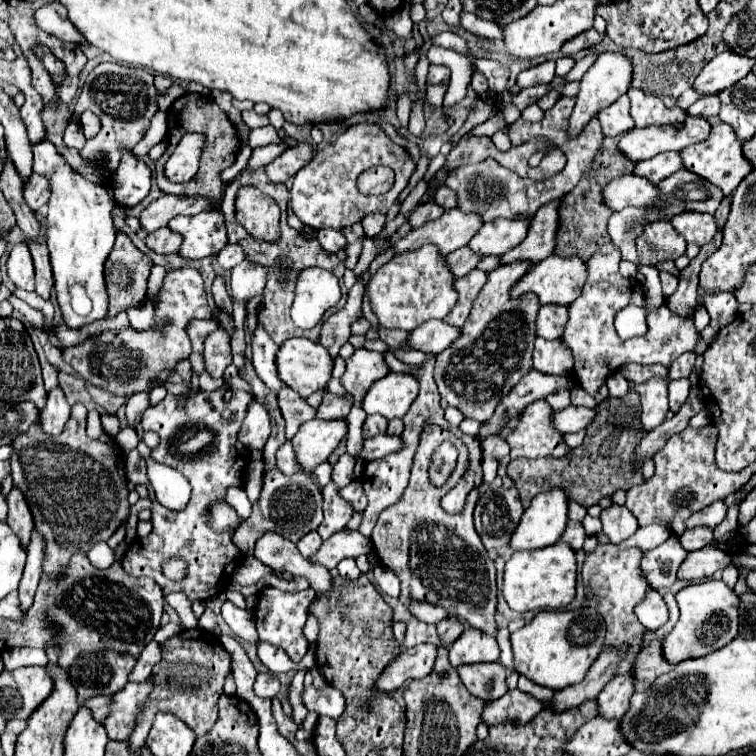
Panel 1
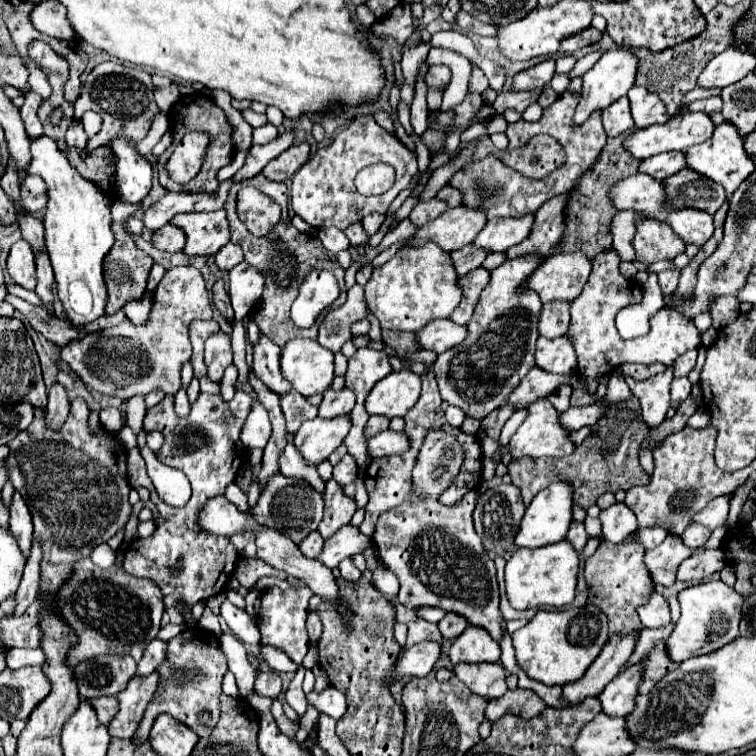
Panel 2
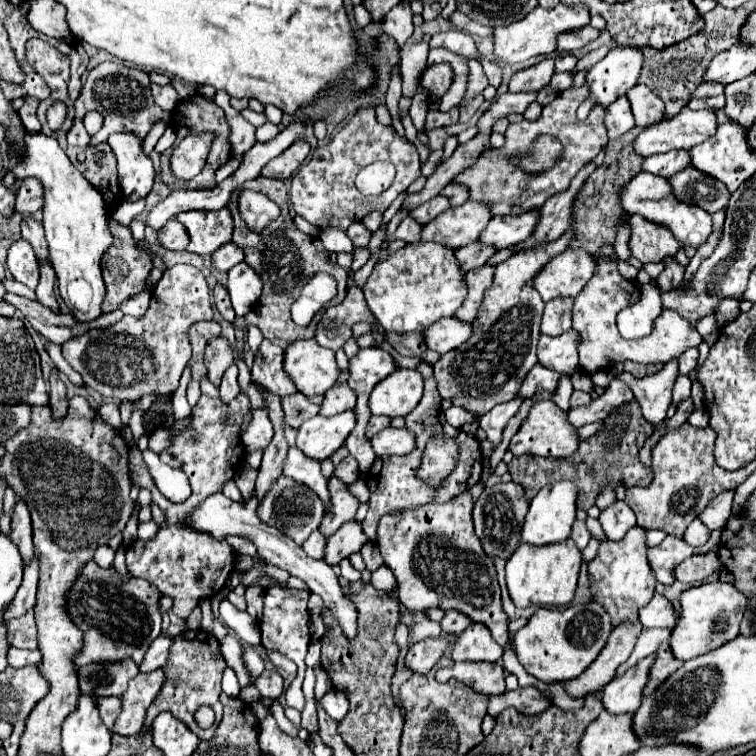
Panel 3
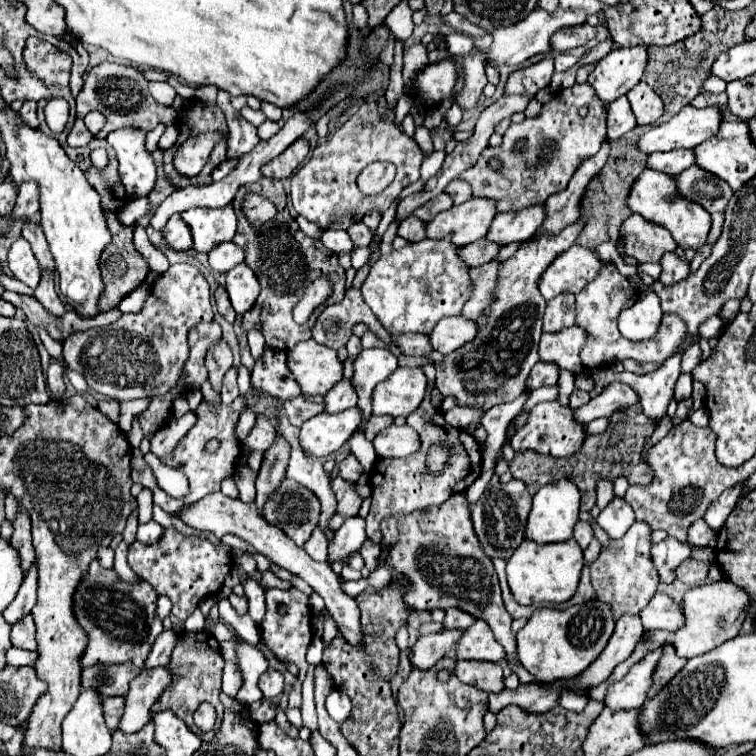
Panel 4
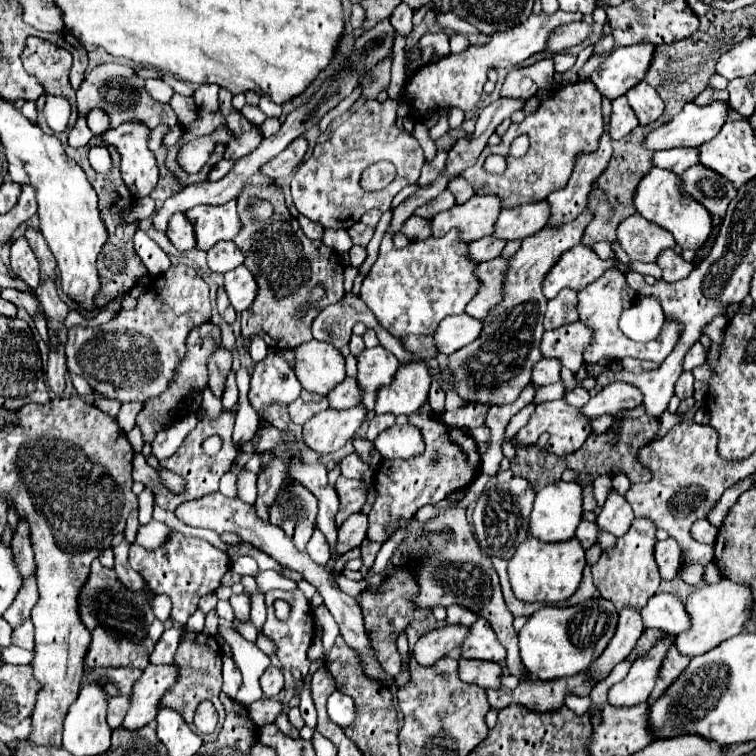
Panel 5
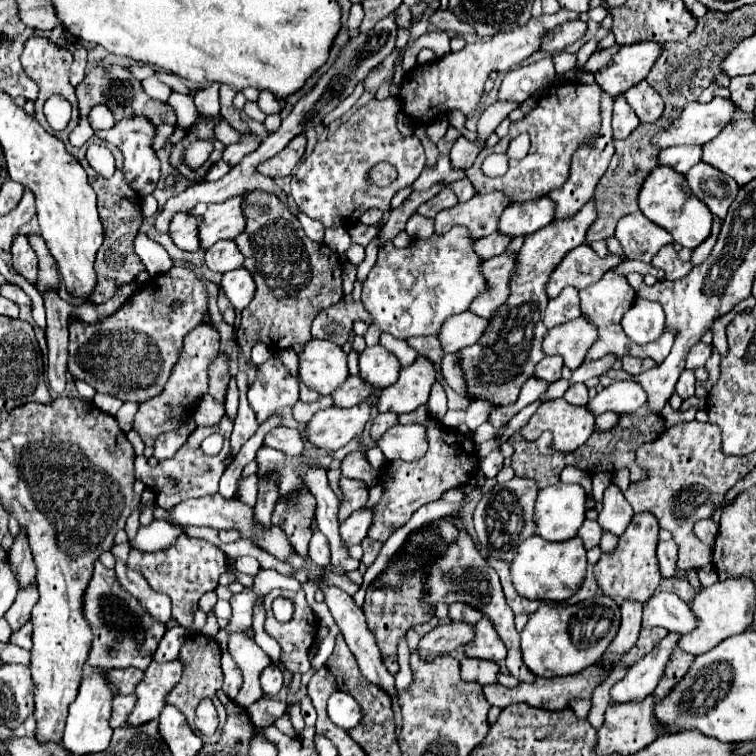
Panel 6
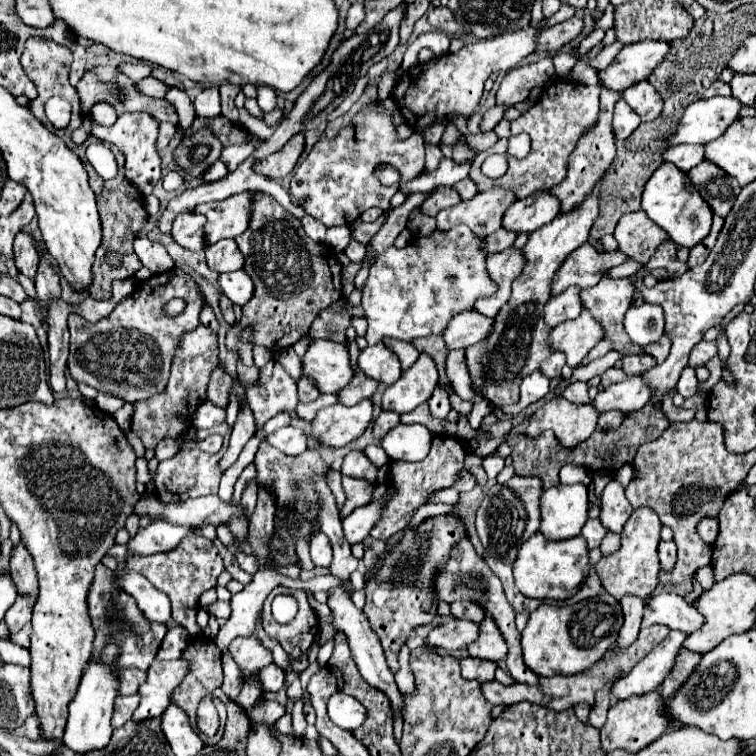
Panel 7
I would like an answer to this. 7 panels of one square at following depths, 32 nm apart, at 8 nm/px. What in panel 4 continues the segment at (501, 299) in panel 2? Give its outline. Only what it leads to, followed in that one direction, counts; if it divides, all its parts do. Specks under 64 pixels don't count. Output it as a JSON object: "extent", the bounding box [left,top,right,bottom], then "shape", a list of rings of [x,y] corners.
{"extent":[436,222,578,410],"shape":[[[578,222],[570,224],[558,238],[542,238],[542,242],[522,242],[518,252],[500,264],[494,300],[484,314],[476,320],[478,332],[466,346],[444,356],[444,362],[436,364],[436,388],[442,396],[454,396],[458,406],[490,410],[496,404],[512,402],[522,394],[522,384],[538,362],[538,342],[542,336],[542,314],[546,300],[538,290],[538,274],[550,266],[550,262],[568,250],[578,238]]]}

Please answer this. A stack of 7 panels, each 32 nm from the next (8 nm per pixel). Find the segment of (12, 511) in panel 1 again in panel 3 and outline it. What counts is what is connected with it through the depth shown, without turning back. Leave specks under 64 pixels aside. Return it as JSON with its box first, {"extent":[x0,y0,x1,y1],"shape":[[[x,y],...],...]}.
{"extent":[10,496,34,564],"shape":[[[16,496],[16,506],[12,514],[12,532],[10,536],[14,538],[14,544],[18,546],[24,564],[30,562],[30,554],[34,554],[34,542],[32,542],[32,522],[30,522],[30,512],[26,504],[22,502],[20,496]]]}

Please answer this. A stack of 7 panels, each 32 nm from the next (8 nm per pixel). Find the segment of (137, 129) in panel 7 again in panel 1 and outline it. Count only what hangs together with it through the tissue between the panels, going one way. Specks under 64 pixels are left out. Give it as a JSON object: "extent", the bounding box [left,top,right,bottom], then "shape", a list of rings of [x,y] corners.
{"extent":[112,150,150,208],"shape":[[[126,150],[118,170],[112,174],[112,190],[116,202],[128,208],[140,204],[150,192],[150,176],[150,168],[134,158],[130,150]]]}

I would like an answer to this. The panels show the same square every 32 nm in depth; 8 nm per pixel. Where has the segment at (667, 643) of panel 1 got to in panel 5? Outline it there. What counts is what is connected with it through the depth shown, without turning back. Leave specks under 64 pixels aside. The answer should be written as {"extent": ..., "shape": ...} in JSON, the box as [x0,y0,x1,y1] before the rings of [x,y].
{"extent":[674,578,752,658],"shape":[[[722,578],[718,584],[704,584],[700,588],[694,588],[694,592],[690,592],[684,606],[690,616],[690,628],[686,632],[676,634],[674,644],[680,650],[680,654],[686,654],[692,658],[692,656],[698,656],[698,654],[704,654],[716,648],[724,640],[742,632],[746,618],[750,618],[752,594],[748,586]]]}

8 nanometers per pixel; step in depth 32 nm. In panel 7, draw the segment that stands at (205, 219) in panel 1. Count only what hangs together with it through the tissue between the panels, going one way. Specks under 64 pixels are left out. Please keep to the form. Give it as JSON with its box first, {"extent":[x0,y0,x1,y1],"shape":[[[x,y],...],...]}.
{"extent":[194,192,254,246],"shape":[[[254,192],[236,194],[222,202],[210,202],[210,204],[198,204],[194,208],[196,214],[206,216],[204,226],[204,244],[212,246],[214,242],[222,238],[236,238],[240,236],[248,222],[250,222],[250,198]]]}

